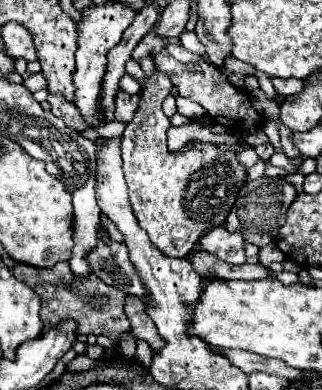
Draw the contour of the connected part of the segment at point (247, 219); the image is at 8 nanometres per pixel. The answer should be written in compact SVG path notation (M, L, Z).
M259 178L253 182L247 182L247 186L239 192L237 204L231 210L231 214L225 220L225 228L229 232L241 232L245 242L251 242L255 246L267 246L275 240L279 228L285 222L285 212L293 198L297 196L295 188L281 178Z

